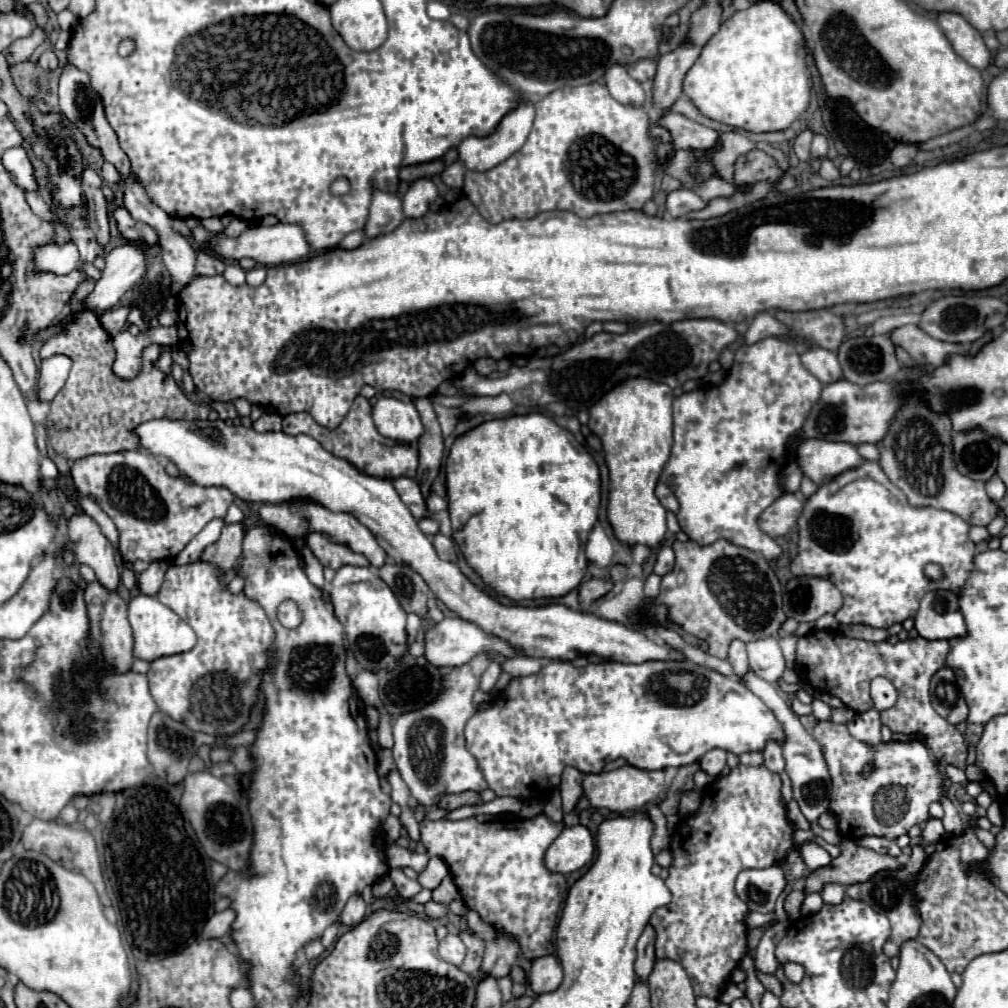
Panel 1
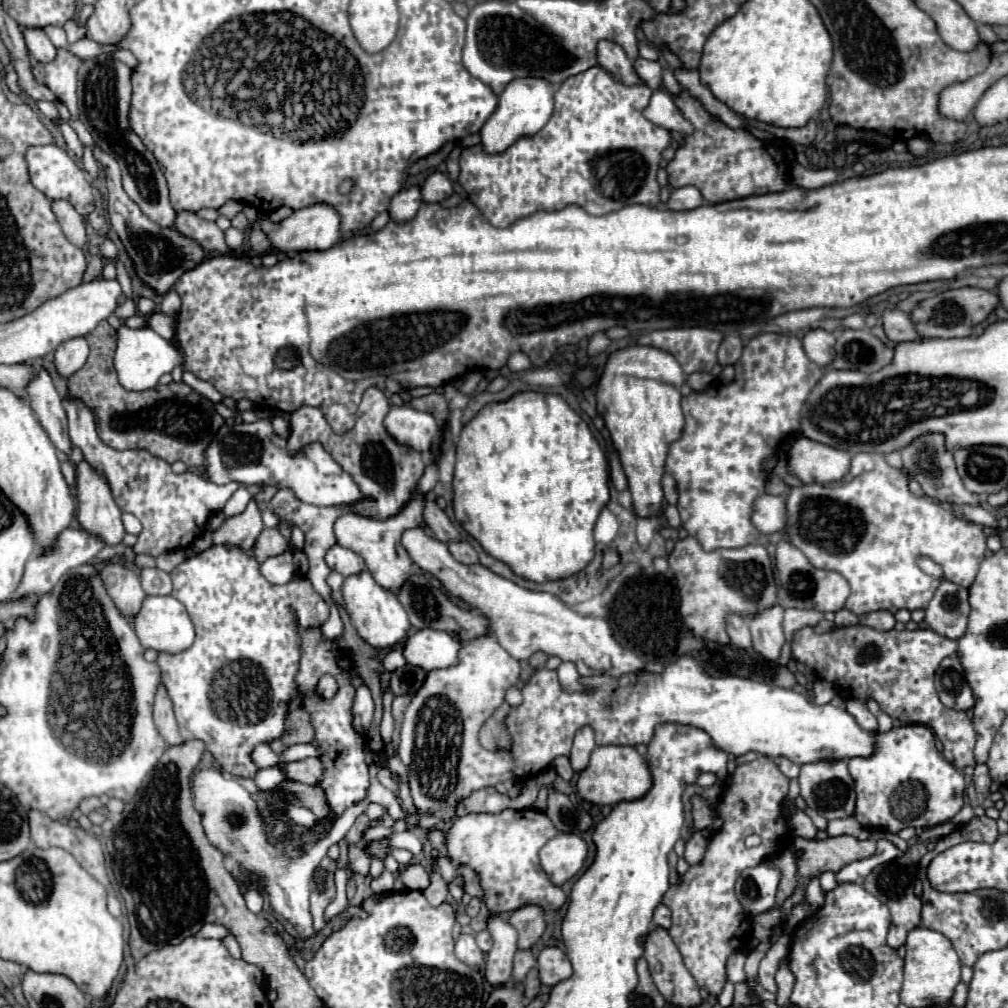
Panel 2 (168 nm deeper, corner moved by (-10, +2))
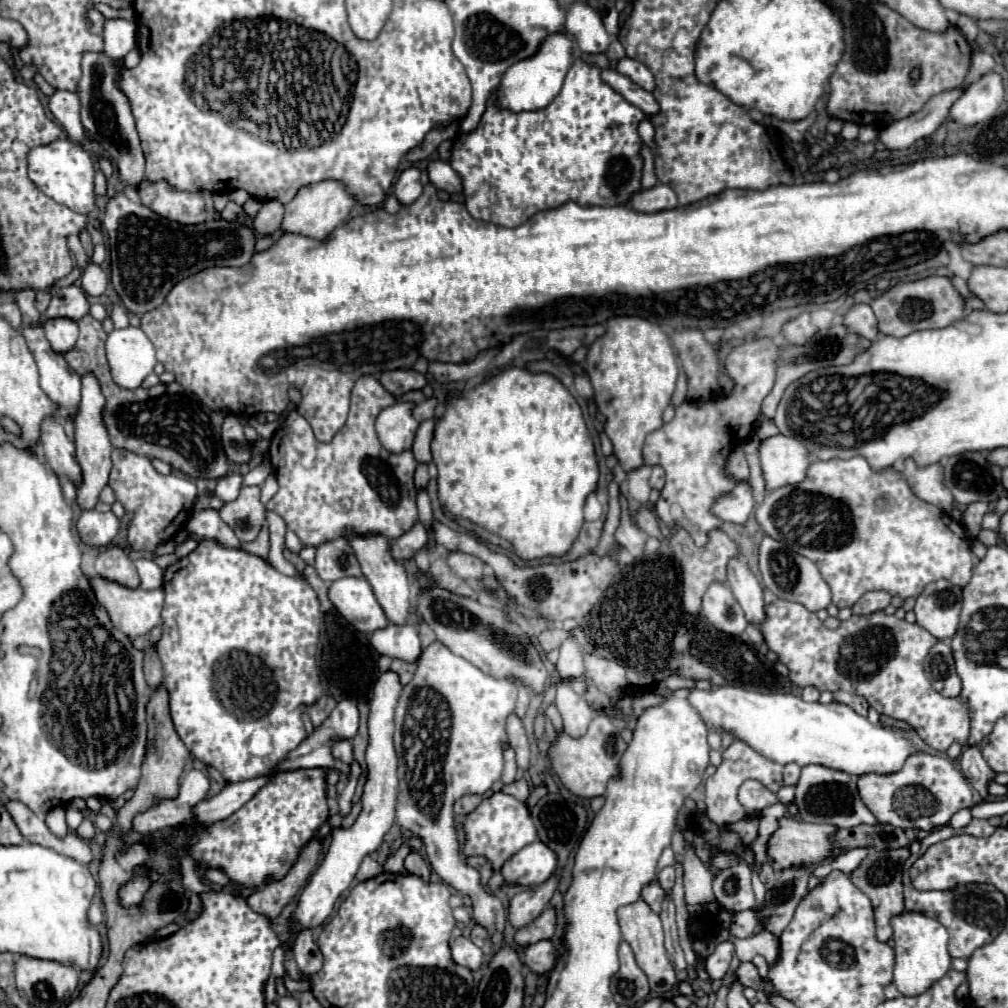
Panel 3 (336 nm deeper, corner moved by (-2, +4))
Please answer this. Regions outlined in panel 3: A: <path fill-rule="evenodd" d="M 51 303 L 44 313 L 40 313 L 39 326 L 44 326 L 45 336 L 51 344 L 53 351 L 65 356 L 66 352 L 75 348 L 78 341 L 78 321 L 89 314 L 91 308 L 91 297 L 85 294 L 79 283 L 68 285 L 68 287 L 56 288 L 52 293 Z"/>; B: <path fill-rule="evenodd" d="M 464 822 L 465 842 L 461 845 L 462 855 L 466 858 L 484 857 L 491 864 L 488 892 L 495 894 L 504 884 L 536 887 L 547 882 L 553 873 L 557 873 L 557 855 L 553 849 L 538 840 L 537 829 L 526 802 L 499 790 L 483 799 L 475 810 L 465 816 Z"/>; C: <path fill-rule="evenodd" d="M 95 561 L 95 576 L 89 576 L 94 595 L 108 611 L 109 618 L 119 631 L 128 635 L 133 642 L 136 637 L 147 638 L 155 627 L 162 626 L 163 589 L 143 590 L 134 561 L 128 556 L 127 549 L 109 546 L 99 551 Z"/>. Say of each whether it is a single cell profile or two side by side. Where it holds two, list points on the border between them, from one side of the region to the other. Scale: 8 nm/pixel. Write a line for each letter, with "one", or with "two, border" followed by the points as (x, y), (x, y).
A: two, border (77, 322), (70, 318), (58, 317), (51, 318), (44, 326)
B: two, border (537, 840), (523, 846), (500, 868), (506, 883)
C: two, border (95, 576), (101, 576), (129, 588), (139, 588)

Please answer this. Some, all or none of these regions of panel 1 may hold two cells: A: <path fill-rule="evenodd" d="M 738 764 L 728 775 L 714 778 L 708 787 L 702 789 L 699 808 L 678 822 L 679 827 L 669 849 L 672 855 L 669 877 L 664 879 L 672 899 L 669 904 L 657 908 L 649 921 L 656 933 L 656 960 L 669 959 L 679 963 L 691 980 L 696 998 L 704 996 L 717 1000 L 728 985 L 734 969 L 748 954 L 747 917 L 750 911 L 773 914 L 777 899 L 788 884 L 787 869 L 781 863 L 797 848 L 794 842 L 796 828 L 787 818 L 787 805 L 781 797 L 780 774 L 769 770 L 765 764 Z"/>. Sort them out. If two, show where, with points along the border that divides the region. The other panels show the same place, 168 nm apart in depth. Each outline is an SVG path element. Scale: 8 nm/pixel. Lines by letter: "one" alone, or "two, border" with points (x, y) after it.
A: two, border (780, 864), (744, 868), (737, 875), (734, 881), (734, 891), (750, 910)

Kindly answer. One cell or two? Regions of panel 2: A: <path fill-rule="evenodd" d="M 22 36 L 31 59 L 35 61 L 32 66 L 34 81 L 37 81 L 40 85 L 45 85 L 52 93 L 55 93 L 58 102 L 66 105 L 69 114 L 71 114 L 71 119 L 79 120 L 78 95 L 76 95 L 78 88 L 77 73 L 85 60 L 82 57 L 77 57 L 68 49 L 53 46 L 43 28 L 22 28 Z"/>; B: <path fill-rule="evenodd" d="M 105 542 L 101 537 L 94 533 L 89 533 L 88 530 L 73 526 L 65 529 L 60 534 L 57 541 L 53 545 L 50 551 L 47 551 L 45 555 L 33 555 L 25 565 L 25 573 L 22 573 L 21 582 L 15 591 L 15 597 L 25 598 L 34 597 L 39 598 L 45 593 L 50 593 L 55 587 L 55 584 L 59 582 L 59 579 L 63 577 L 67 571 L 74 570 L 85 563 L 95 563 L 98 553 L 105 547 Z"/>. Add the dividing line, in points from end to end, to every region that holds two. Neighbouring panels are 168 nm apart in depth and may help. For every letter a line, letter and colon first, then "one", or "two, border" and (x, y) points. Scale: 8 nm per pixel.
A: two, border (57, 48), (51, 60), (35, 62)
B: one

